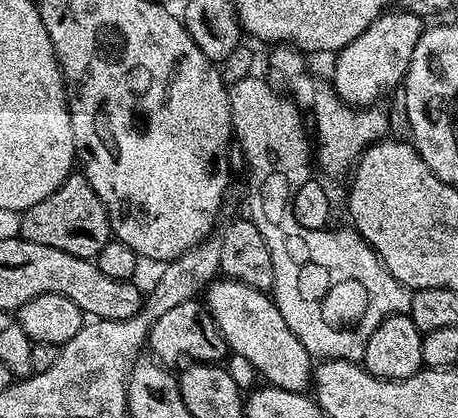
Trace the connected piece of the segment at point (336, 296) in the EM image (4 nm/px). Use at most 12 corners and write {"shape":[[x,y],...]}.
{"shape":[[229,85],[272,299],[311,357],[361,361],[411,289],[357,232],[296,222],[302,112]]}

